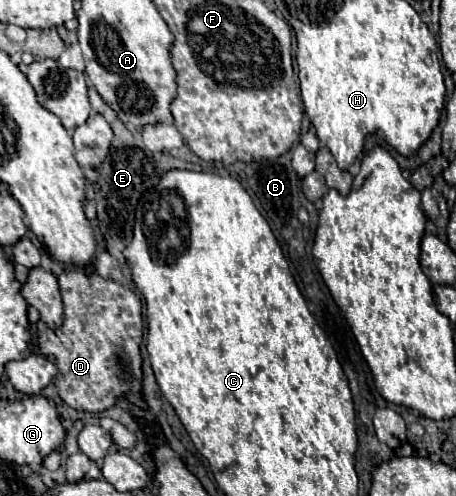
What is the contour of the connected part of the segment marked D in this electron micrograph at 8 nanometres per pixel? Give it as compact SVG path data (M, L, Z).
M73 269L67 273L59 275L59 285L61 285L61 295L63 295L63 307L65 307L65 317L63 325L59 331L51 331L45 325L39 327L39 349L41 353L57 365L59 377L55 377L55 385L59 389L61 399L71 405L73 409L79 411L89 411L89 413L99 413L109 409L115 399L123 393L127 393L127 399L139 407L143 405L141 399L141 337L143 337L143 315L141 315L141 299L127 287L103 279L97 273L85 275L81 269Z

